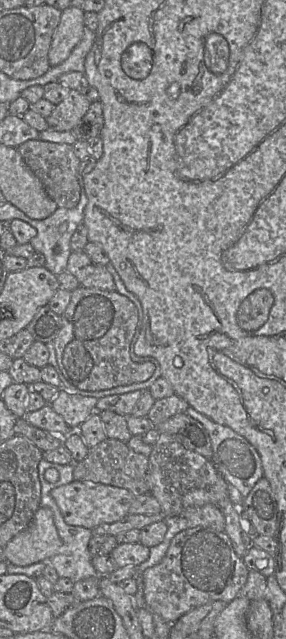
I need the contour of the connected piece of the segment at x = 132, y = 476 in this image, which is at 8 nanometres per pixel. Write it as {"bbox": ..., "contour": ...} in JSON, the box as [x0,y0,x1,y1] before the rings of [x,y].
{"bbox":[73,438,150,496],"contour":[[[106,438],[95,447],[89,448],[87,456],[75,463],[73,478],[75,481],[94,482],[129,490],[135,496],[150,492],[149,456],[135,452],[125,442]]]}

